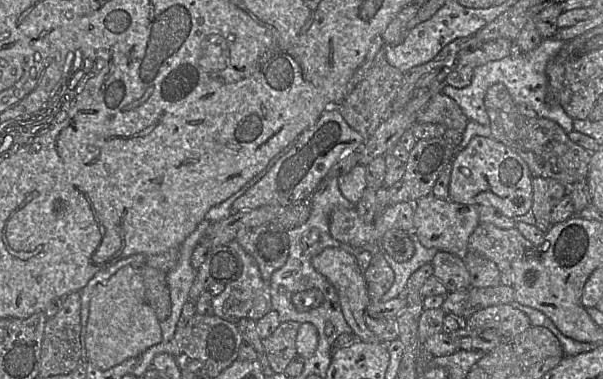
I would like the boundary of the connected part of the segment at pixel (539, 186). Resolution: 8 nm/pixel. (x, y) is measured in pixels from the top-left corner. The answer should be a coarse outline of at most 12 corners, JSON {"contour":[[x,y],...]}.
{"contour":[[534,177],[532,212],[536,225],[547,232],[551,215],[568,194],[553,178]]}

